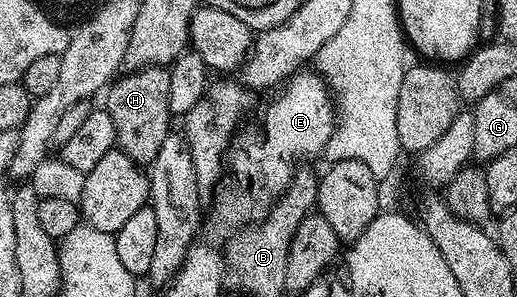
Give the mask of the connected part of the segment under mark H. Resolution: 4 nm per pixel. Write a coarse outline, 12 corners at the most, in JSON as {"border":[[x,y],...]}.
{"border":[[164,65],[128,71],[104,93],[116,147],[152,165],[166,138]]}

